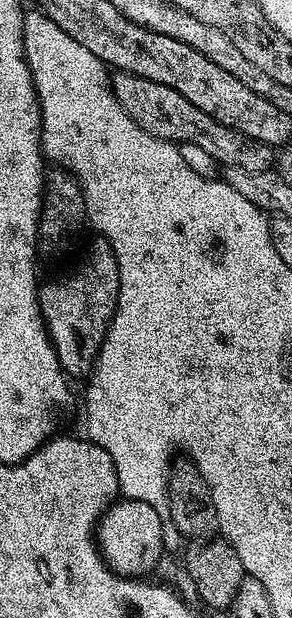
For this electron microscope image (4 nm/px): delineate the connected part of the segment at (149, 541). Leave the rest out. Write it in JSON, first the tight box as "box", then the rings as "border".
{"box":[95,498,162,579],"border":[[[130,498],[118,500],[109,507],[107,516],[102,517],[95,530],[95,541],[102,558],[109,568],[119,576],[140,579],[149,576],[161,562],[162,528],[155,508],[146,502],[136,502]]]}

